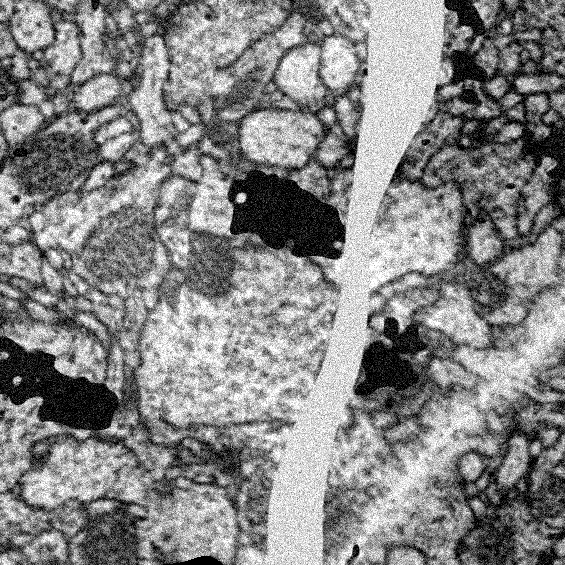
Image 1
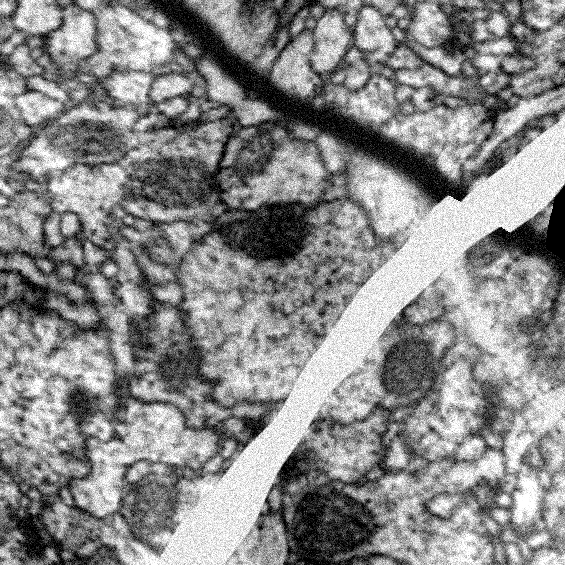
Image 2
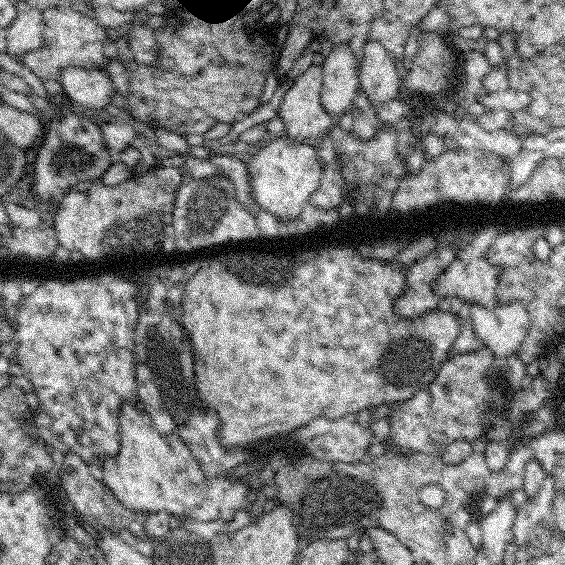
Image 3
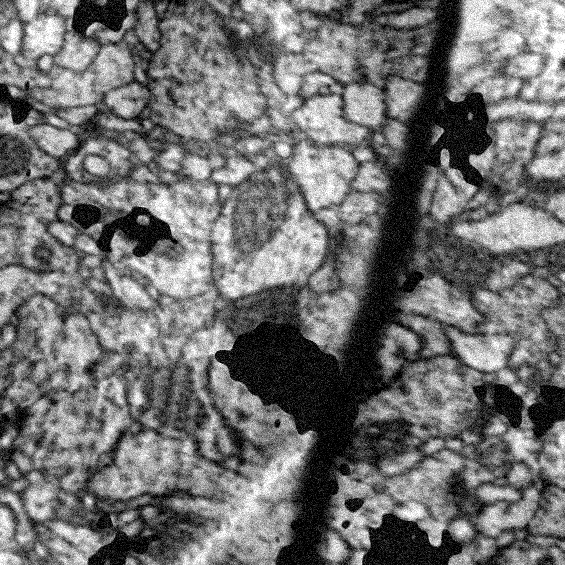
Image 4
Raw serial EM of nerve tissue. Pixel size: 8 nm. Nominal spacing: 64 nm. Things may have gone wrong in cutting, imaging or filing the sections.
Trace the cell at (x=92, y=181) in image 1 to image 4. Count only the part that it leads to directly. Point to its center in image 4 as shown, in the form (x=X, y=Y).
(x=145, y=175)

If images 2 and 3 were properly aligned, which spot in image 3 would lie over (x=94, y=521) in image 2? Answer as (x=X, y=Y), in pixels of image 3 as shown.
(x=121, y=507)

